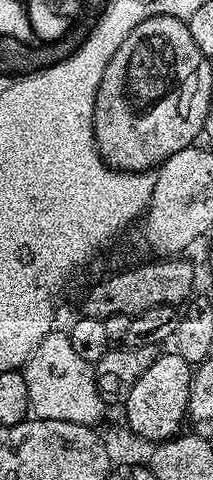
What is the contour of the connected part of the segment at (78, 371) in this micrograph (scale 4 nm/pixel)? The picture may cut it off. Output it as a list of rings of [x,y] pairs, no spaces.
[[[67,331],[48,332],[46,338],[38,342],[38,350],[30,354],[22,371],[26,378],[26,390],[30,394],[30,412],[35,419],[99,425],[106,405],[98,394],[96,369],[74,351],[74,346],[70,346]]]

